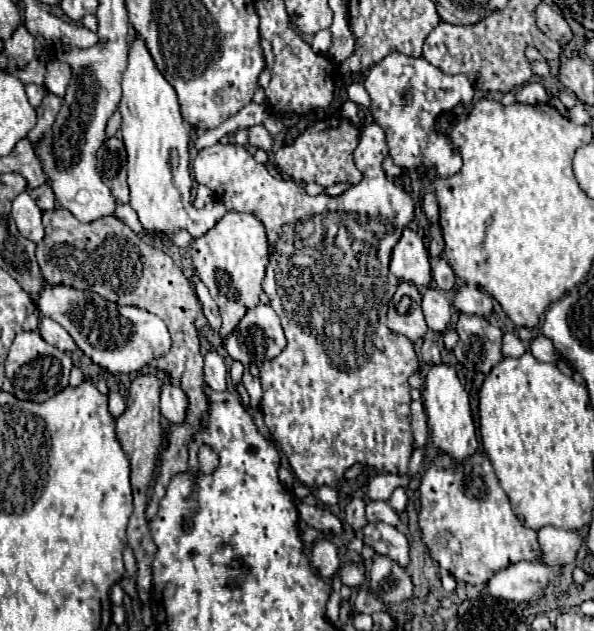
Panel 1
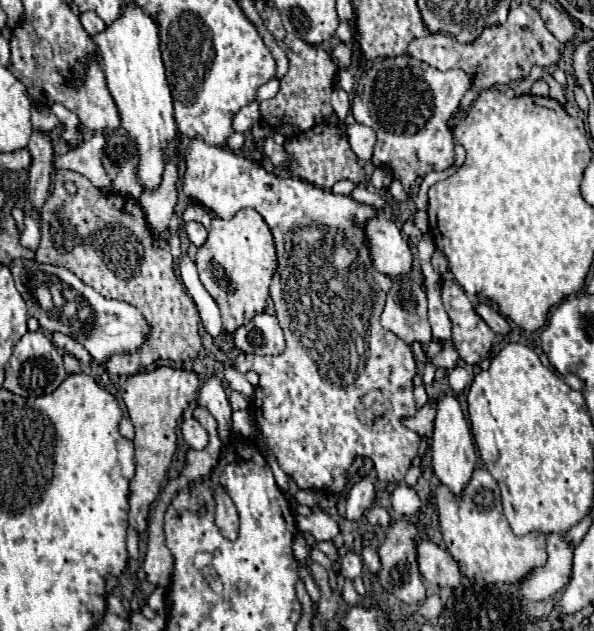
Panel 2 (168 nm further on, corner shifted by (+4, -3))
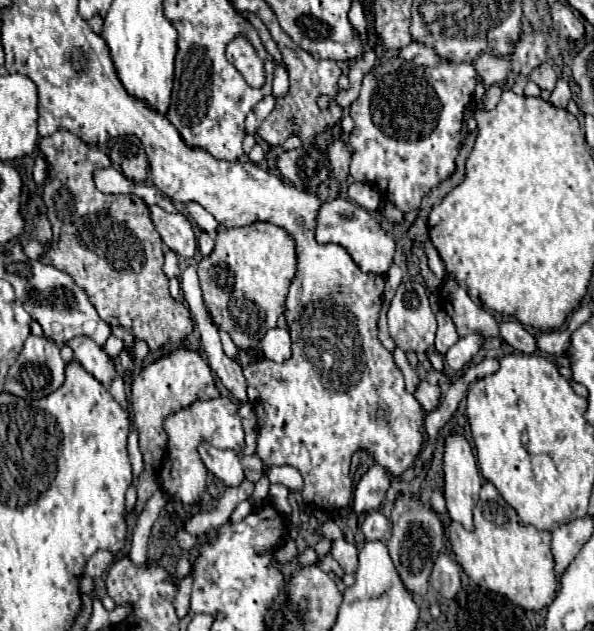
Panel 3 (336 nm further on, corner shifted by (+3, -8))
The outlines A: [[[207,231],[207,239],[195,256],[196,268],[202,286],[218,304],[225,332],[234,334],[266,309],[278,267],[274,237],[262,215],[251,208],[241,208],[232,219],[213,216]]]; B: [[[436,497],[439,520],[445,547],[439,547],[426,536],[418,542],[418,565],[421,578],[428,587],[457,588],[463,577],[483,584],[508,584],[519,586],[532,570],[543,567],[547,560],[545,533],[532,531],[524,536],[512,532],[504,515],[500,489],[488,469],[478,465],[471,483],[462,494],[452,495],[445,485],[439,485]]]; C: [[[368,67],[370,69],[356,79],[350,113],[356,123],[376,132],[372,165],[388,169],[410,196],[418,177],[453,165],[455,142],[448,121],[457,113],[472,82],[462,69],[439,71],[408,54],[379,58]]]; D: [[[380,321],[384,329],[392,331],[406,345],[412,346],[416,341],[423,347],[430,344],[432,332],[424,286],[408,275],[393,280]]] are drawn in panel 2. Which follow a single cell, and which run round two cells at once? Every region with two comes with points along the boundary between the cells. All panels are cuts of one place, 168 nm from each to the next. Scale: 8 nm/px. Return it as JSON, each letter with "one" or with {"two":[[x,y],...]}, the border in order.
{"A":"one","B":{"two":[[444,548],[457,563],[462,577]]},"C":"one","D":"one"}

